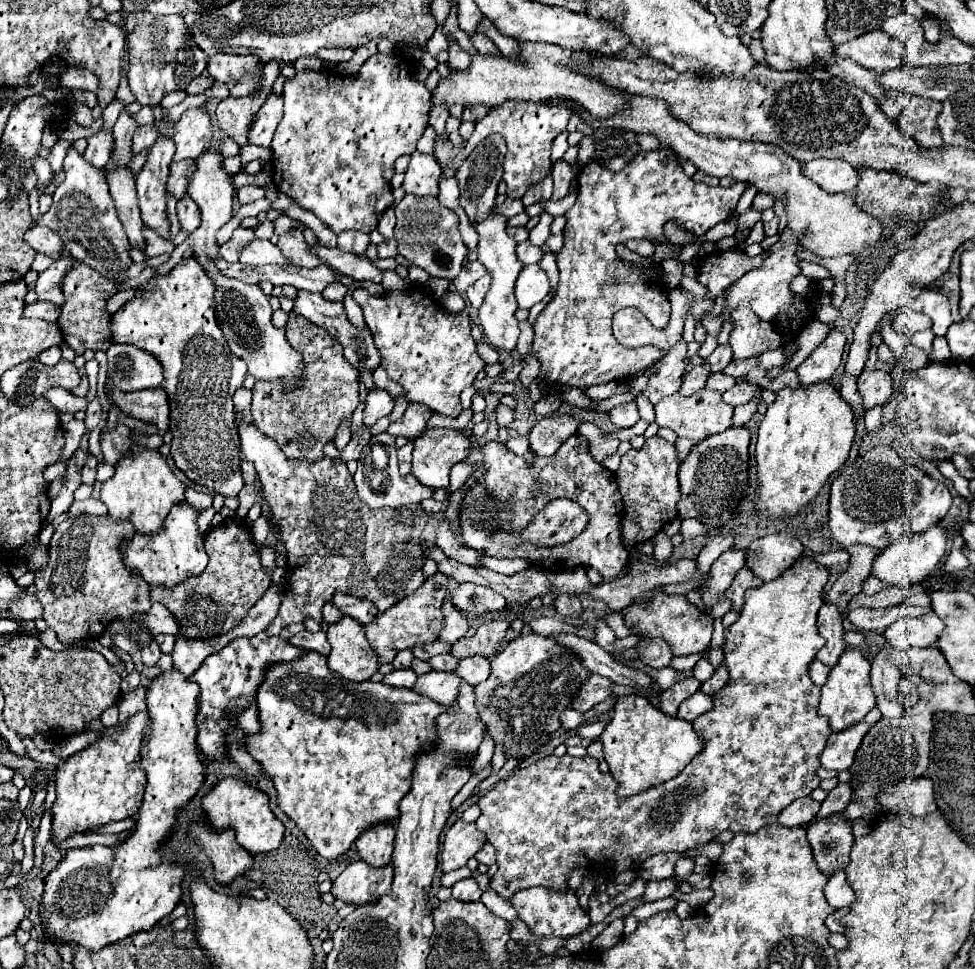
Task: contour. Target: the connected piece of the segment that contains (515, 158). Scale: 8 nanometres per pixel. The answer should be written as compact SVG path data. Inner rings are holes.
M507 101L499 107L493 107L481 121L477 121L473 135L469 137L465 149L455 149L449 141L437 137L437 145L435 145L435 159L439 161L439 165L443 169L447 169L447 175L455 175L459 169L459 163L463 163L463 159L467 157L467 153L471 149L475 149L475 145L479 141L483 141L485 137L499 133L505 137L507 141L507 155L505 155L505 173L503 173L503 181L507 183L507 197L511 199L521 199L525 195L525 191L529 189L529 185L537 183L543 179L543 175L549 173L551 169L551 143L553 139L567 127L569 119L577 115L577 111L573 107L569 107L569 103L561 101L557 105L547 105L547 103L535 103L535 101Z

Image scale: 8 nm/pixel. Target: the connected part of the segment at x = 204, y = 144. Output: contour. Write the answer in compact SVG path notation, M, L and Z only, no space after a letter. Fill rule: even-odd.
M201 105L195 109L187 109L179 123L175 125L175 157L173 159L197 159L203 155L203 151L209 149L209 143L213 139L213 123L209 111Z

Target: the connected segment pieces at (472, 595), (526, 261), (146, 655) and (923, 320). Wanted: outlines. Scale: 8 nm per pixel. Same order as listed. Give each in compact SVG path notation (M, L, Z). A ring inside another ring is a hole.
M459 583L451 601L465 615L481 615L485 611L499 611L505 607L503 595L475 583Z
M523 241L523 243L517 245L517 257L519 257L519 261L521 261L523 265L535 265L535 263L541 261L543 251L541 251L539 247L531 245L529 241Z
M151 639L149 643L145 643L145 645L141 647L141 655L143 655L143 663L145 663L145 665L155 665L155 663L159 661L159 657L161 657L159 645Z
M901 311L893 319L893 329L897 333L903 333L905 337L913 337L917 331L925 331L931 327L931 319L925 313L915 311Z

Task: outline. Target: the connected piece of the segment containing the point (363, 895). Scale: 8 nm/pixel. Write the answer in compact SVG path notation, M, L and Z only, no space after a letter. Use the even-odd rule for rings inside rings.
M363 859L351 863L331 887L335 899L345 903L371 903L391 891L393 865L371 867Z

